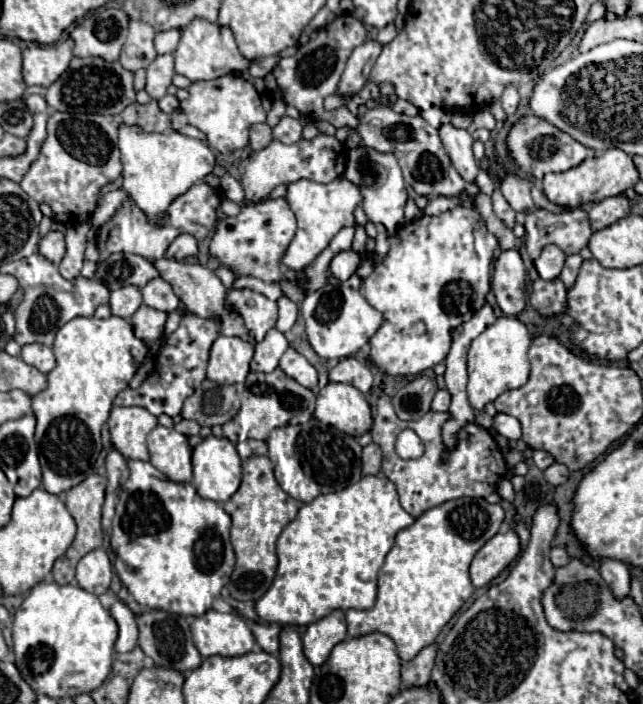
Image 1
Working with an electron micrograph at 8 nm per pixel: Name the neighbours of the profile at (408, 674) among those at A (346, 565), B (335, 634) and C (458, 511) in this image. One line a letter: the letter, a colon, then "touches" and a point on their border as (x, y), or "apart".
A: apart
B: apart
C: touches (417, 653)

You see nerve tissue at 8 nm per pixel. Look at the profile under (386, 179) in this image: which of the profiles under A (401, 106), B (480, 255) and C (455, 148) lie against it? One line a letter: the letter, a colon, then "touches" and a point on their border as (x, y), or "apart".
A: apart
B: touches (398, 228)
C: apart

